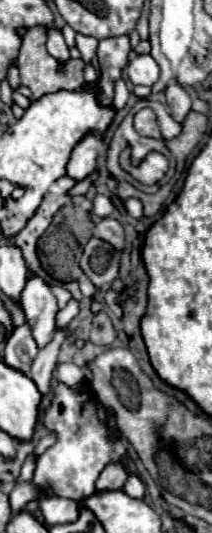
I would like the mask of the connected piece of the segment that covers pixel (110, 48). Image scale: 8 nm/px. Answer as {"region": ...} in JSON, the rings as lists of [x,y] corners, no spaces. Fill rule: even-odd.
{"region":[[[128,34],[106,38],[106,40],[100,40],[98,44],[98,62],[100,62],[98,86],[102,86],[102,98],[106,98],[106,102],[112,102],[114,82],[120,78],[122,68],[128,62],[130,50],[132,48],[130,48]]]}

